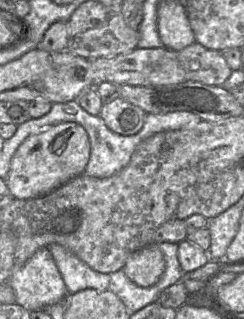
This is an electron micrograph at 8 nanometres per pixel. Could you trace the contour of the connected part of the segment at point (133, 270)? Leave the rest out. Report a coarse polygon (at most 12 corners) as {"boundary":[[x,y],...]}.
{"boundary":[[153,242],[132,253],[122,270],[136,285],[151,287],[165,268]]}

